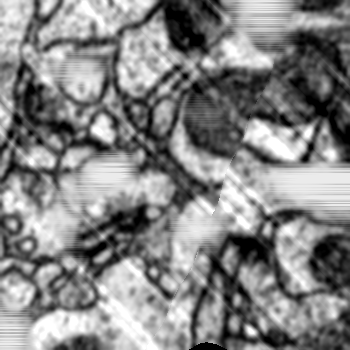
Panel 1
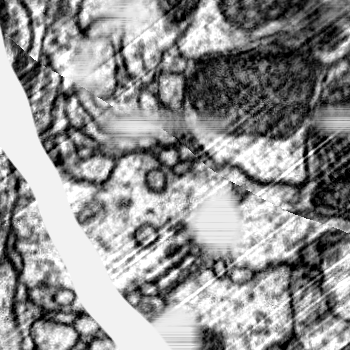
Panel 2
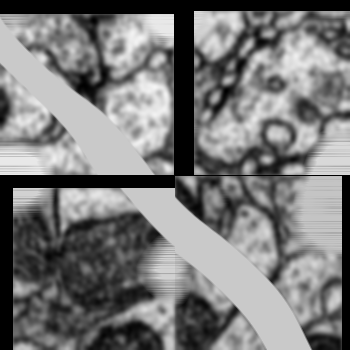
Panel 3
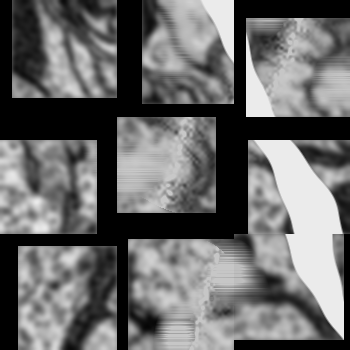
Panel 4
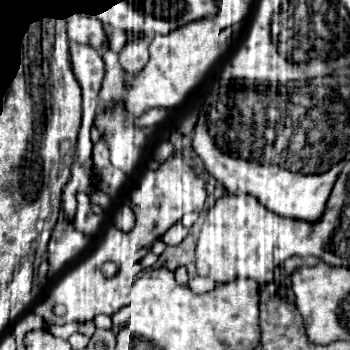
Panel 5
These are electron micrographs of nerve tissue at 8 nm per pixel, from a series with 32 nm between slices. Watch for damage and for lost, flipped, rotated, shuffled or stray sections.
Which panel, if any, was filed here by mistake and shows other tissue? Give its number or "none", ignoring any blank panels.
4

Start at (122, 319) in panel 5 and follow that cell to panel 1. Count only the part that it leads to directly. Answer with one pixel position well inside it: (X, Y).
(105, 256)

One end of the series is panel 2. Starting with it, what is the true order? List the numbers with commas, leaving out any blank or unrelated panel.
2, 5, 3, 1

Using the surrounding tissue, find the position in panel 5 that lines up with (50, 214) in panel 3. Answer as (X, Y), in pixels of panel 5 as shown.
(335, 191)

